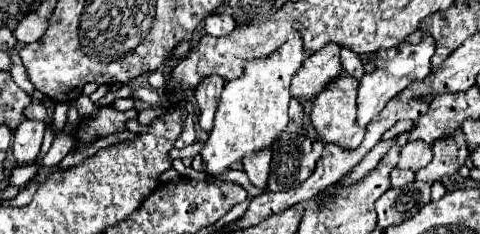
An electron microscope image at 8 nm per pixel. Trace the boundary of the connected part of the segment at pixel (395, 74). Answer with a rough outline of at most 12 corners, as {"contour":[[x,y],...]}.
{"contour":[[432,38],[376,54],[358,86],[358,126],[430,74]]}

